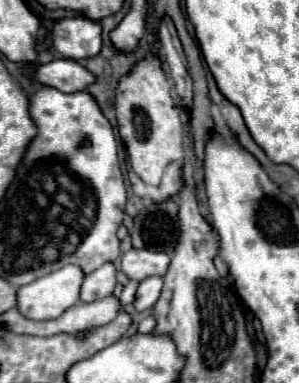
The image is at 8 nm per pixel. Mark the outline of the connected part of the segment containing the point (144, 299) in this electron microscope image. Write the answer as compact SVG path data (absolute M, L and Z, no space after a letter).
M152 276L152 278L144 278L138 286L138 292L136 292L136 300L134 300L134 306L136 310L148 310L156 304L156 300L160 298L160 292L162 292L162 276Z

